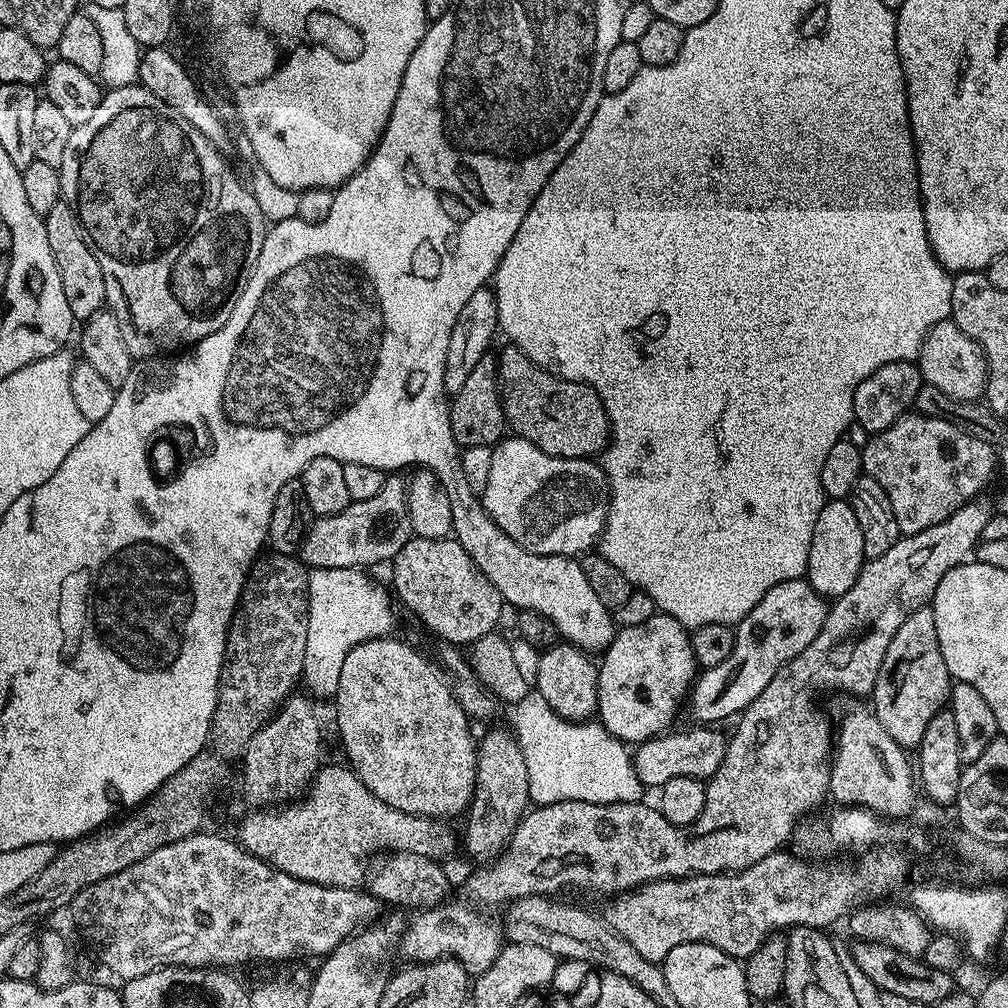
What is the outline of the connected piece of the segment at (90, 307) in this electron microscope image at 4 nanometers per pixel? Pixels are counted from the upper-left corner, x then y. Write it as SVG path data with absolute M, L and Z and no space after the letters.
M61 202L44 217L46 234L50 238L50 250L54 250L54 262L58 266L58 274L62 274L62 290L66 290L66 303L69 304L73 317L77 321L87 322L98 315L106 304L106 278L102 278L102 266L98 266L98 258L94 258L94 250L88 243L80 219L71 203Z

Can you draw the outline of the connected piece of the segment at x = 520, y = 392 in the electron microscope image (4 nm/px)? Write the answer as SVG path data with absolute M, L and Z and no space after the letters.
M507 347L501 350L494 368L507 427L551 456L567 460L593 457L596 447L598 450L610 434L600 395L587 383L564 380L540 368L521 348Z

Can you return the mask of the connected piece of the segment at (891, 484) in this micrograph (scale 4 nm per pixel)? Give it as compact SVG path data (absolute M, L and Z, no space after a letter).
M908 410L900 415L892 424L886 426L885 429L867 437L868 445L863 445L862 451L864 454L864 472L867 475L873 476L878 482L878 486L882 486L882 490L886 494L886 498L890 502L890 510L894 514L894 518L898 522L901 533L904 536L913 536L922 530L926 530L930 526L938 526L940 522L946 522L959 508L967 505L969 502L975 501L975 496L987 486L992 480L992 475L996 472L996 451L993 445L988 444L982 438L978 438L969 432L967 428L961 428L960 425L955 424L953 420L946 420L942 416L930 416L919 410Z

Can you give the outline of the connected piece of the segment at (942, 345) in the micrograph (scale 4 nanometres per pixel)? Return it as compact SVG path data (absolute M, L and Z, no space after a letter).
M951 318L944 319L924 336L924 345L920 348L918 365L923 376L923 383L938 386L947 396L955 400L979 401L985 395L988 386L988 357L984 347L962 331Z

